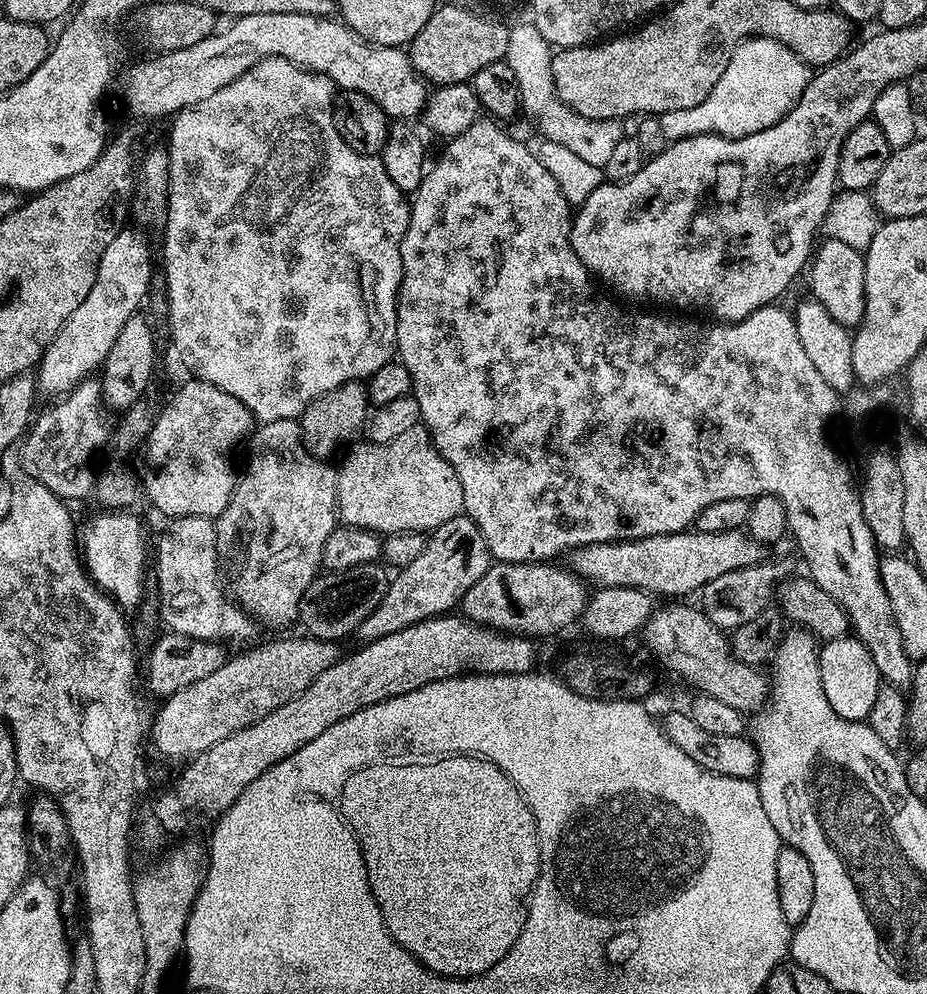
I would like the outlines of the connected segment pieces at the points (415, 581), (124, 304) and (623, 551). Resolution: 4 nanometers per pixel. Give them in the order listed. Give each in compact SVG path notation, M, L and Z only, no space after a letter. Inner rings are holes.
M467 514L450 518L450 522L432 529L425 539L422 554L418 554L418 558L410 562L410 566L399 569L389 579L388 589L382 602L358 625L354 633L355 639L358 638L357 641L360 644L369 644L377 640L379 636L385 636L394 630L402 630L411 624L429 620L432 616L451 613L455 609L452 607L455 604L457 607L463 601L466 590L470 590L470 586L474 586L474 582L478 582L478 578L482 578L482 574L486 574L489 567L490 557L486 542L482 538L482 530L478 530L478 526Z
M121 227L106 246L106 250L102 250L98 262L98 274L94 278L94 286L90 286L90 294L86 294L82 306L78 306L78 310L74 310L74 314L66 318L66 322L40 357L34 375L39 391L43 395L45 392L46 395L52 396L48 398L59 398L81 380L91 377L103 365L106 354L110 354L110 346L114 346L122 326L126 326L128 319L141 311L140 303L147 298L148 286L152 282L152 252L148 249L147 238L142 233L135 232L140 230L132 228Z
M685 530L647 536L637 540L615 540L601 544L587 544L581 548L571 549L566 564L581 580L592 586L602 588L626 586L627 588L641 588L642 591L649 594L657 594L656 592L658 592L662 596L672 596L668 598L688 598L692 591L693 595L697 590L703 588L706 582L714 582L714 578L718 578L718 574L726 574L730 570L738 570L751 564L761 563L765 559L763 551L765 552L765 549L760 541L748 535L744 530L735 532Z

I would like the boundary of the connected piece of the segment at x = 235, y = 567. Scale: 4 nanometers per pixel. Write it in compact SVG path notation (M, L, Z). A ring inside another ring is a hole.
M296 420L263 422L251 433L251 440L252 457L248 460L248 469L244 476L242 472L237 479L226 510L215 517L214 523L218 564L226 573L227 583L228 580L232 583L231 595L249 616L256 618L259 617L259 612L264 614L269 611L268 604L299 606L302 594L306 594L310 582L316 579L321 567L322 546L326 546L326 538L330 538L330 534L338 526L337 469L305 450Z

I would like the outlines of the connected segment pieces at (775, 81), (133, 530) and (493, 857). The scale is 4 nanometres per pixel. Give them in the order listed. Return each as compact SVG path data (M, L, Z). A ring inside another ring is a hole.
M754 36L741 42L726 62L726 70L722 70L722 78L714 82L714 90L706 98L706 102L698 102L698 106L690 106L690 110L678 113L681 137L685 136L726 136L729 140L741 140L743 136L758 134L781 120L800 99L810 79L809 65L801 60L794 50L790 50L781 40L771 40L765 36Z
M100 510L97 516L82 524L78 536L78 547L82 553L82 563L88 569L92 581L107 592L121 609L136 608L140 604L140 587L144 584L144 528L132 510Z
M467 754L432 758L427 762L377 762L350 774L340 791L338 807L345 824L351 828L360 843L370 890L378 902L380 913L384 915L386 930L429 972L457 978L481 976L507 954L510 946L514 946L518 934L522 934L522 926L528 913L527 903L540 873L540 847L530 806L511 778L498 765L480 756Z

